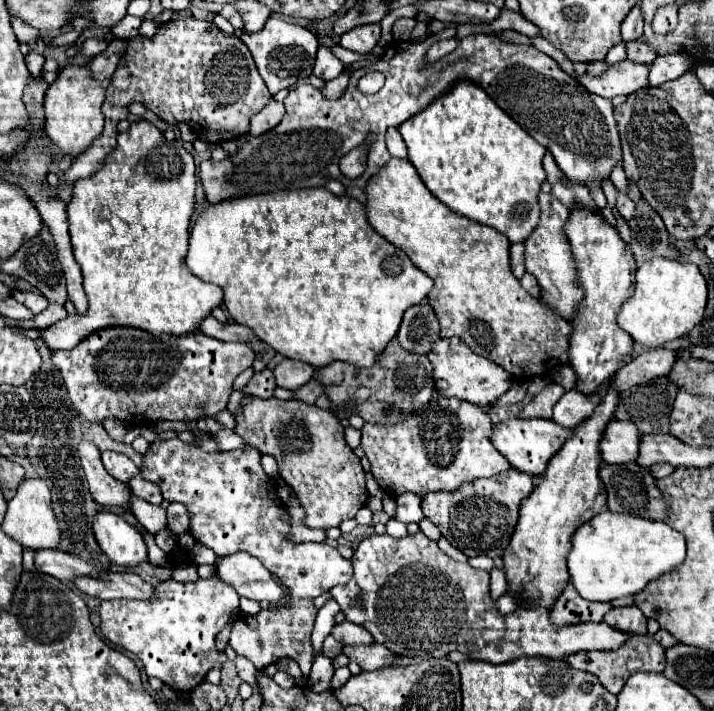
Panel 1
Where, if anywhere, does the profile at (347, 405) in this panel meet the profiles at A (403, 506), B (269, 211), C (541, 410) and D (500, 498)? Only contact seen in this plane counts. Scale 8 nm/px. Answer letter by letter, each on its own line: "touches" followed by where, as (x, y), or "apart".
A: apart
B: touches (357, 365)
C: apart
D: apart

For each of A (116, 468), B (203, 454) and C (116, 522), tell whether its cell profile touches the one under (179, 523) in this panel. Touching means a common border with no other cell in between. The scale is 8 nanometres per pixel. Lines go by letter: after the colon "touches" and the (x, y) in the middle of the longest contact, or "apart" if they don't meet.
A: apart
B: touches (188, 511)
C: apart

